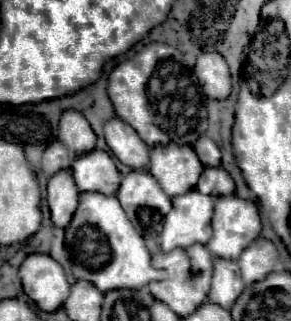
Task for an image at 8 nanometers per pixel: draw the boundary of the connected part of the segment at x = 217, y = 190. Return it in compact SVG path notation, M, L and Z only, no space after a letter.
M213 167L213 169L203 169L201 179L197 183L197 191L205 193L205 195L233 195L235 191L235 183L229 177L229 173L223 167Z

